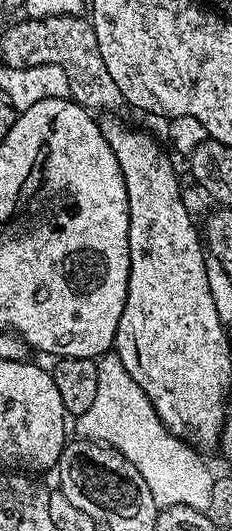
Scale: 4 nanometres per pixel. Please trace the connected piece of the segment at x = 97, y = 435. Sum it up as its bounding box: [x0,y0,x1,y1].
[73,351,215,510]

